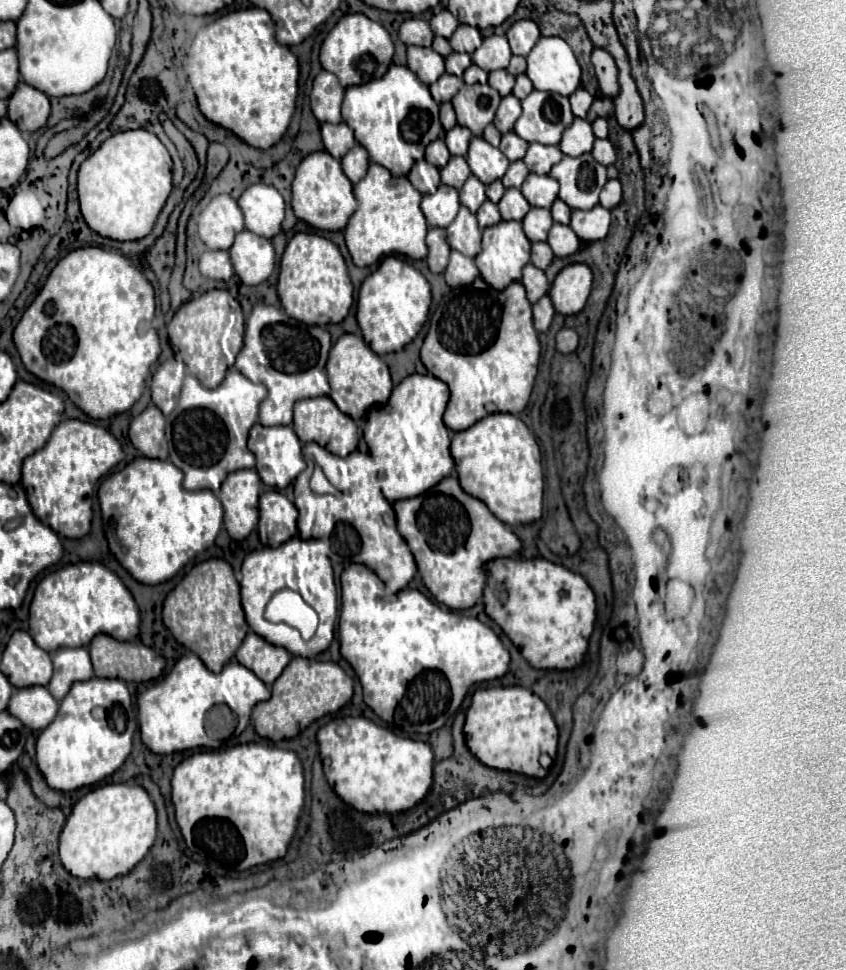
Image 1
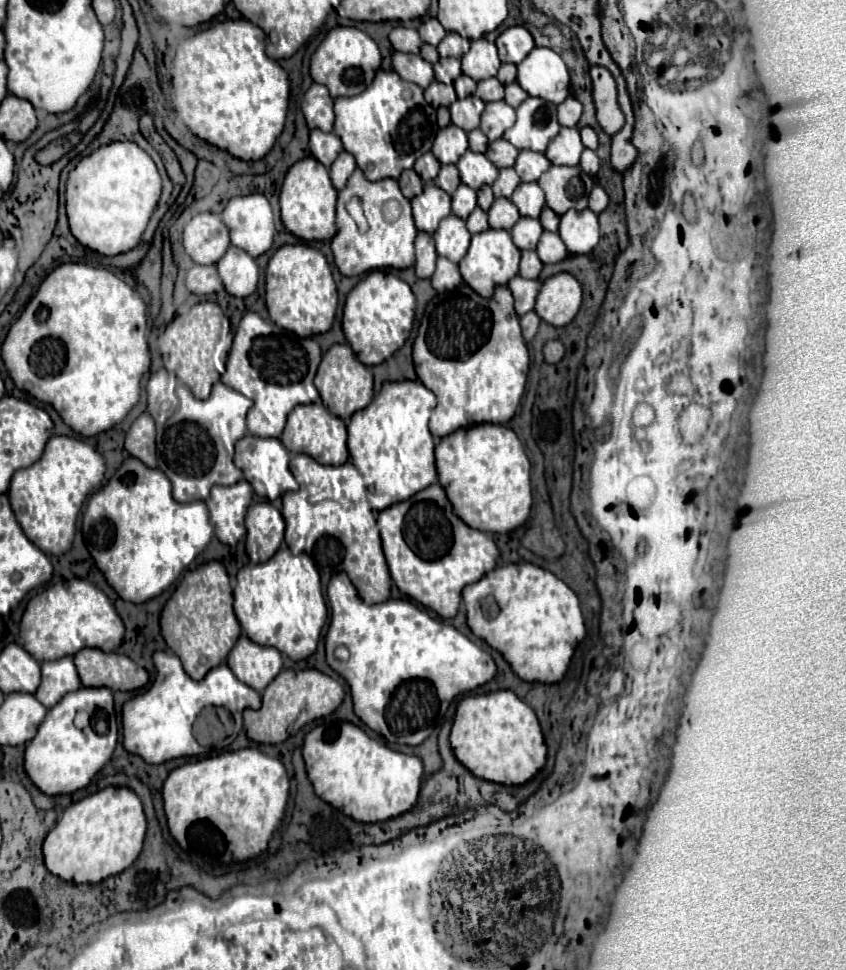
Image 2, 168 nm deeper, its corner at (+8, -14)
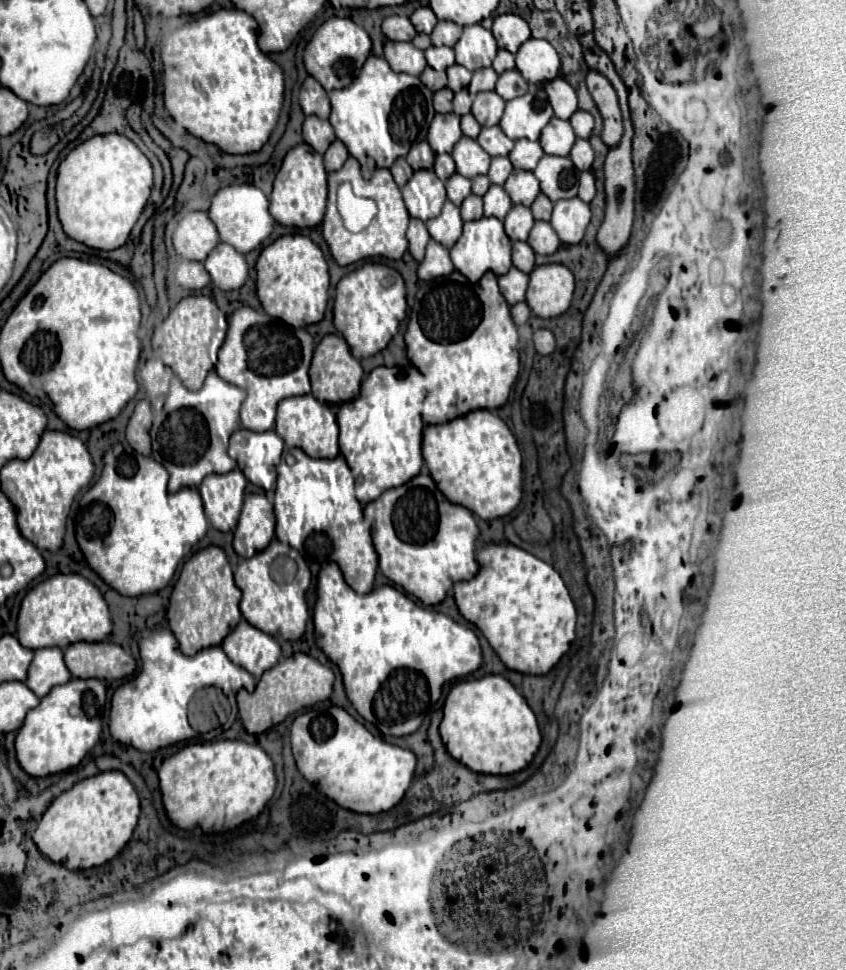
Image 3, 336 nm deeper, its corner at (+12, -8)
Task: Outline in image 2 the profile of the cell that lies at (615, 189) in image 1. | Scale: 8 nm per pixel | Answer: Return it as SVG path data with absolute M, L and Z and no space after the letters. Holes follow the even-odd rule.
M595 186L595 188L591 190L591 194L589 194L589 208L591 208L595 214L599 214L599 212L603 212L603 210L607 208L607 204L609 204L609 198L607 198L605 190L603 190L601 186Z

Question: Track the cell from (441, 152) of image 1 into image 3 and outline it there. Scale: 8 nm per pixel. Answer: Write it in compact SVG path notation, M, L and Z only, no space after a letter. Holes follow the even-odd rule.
M423 140L423 142L415 144L415 148L411 148L411 152L407 154L407 162L411 164L413 170L433 170L435 152L433 152L431 146Z

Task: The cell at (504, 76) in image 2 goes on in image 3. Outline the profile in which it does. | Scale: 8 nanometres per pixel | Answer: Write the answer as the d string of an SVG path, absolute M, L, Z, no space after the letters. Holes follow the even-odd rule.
M499 50L493 60L493 70L497 74L503 74L505 70L513 70L513 68L515 68L515 56L507 50Z

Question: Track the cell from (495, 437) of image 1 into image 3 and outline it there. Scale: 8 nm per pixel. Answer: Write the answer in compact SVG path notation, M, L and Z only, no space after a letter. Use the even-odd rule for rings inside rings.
M475 410L447 424L427 426L423 432L423 458L437 488L453 504L461 504L481 520L493 520L511 514L521 502L521 450L509 426L489 410Z

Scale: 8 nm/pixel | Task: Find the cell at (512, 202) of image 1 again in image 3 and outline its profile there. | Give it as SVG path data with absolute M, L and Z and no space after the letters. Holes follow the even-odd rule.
M493 184L487 190L487 194L483 196L483 208L485 208L485 216L495 216L495 218L503 220L507 216L507 212L513 208L513 202L501 186Z

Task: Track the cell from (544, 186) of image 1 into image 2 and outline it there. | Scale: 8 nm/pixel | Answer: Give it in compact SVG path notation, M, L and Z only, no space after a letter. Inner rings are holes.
M521 182L515 188L511 202L517 206L521 216L537 218L545 206L545 194L537 182Z

